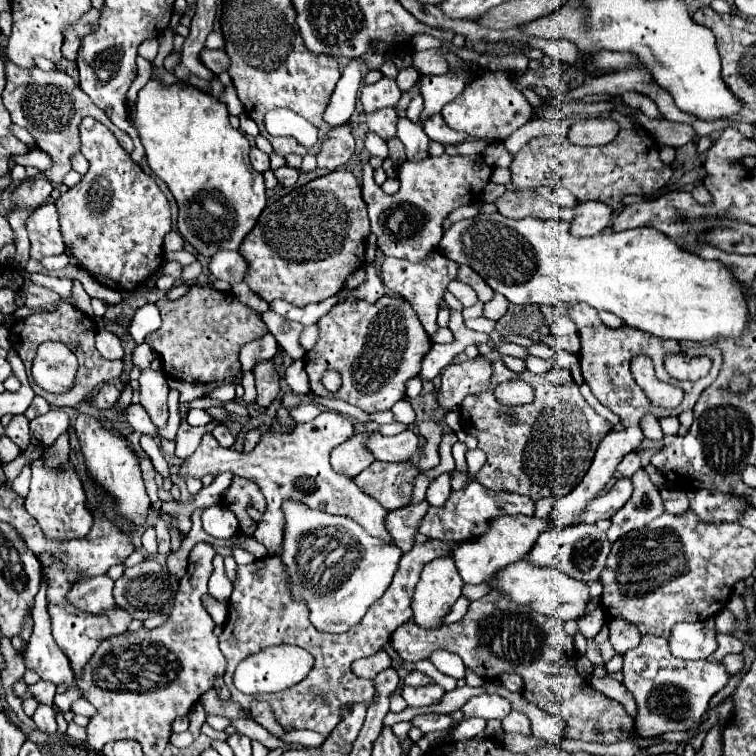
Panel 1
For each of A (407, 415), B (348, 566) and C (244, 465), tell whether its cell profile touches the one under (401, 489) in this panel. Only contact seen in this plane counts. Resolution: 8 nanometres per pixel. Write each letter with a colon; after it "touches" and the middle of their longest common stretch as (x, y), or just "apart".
A: apart
B: apart
C: touches (369, 495)

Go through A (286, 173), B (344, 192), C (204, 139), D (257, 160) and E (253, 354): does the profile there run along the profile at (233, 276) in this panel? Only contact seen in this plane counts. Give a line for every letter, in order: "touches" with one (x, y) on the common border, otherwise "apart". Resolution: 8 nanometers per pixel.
A: apart
B: touches (245, 262)
C: touches (223, 249)
D: apart
E: apart

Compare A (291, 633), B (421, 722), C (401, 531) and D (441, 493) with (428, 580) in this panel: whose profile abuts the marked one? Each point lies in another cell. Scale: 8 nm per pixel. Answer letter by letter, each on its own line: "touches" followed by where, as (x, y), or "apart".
A: touches (418, 580)
B: apart
C: apart
D: apart

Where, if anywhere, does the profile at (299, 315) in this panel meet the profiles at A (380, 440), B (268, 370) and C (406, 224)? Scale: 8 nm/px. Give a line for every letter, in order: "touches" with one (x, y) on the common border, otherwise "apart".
A: apart
B: apart
C: apart

